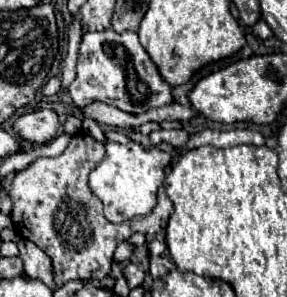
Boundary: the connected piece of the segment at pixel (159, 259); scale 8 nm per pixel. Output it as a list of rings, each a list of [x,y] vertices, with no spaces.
[[[156,256],[156,258],[150,258],[150,274],[156,278],[156,276],[164,276],[168,274],[168,270],[174,268],[174,262],[166,256]]]

